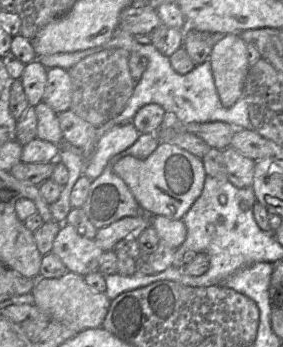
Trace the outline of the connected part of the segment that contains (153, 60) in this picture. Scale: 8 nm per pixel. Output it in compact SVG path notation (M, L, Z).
M117 29L112 38L101 46L76 52L56 53L38 57L36 59L38 59L47 69L60 67L68 70L83 58L106 49L124 49L129 53L137 53L144 56L147 58L147 67L136 84L132 96L124 110L116 117L97 127L98 138L116 125L132 122L137 111L147 104L158 104L165 110L165 112L174 113L180 123L224 122L234 127L235 130L251 128L247 101L243 96L229 108L225 108L222 105L215 87L209 60L206 60L200 65L196 65L196 67L188 74L180 75L171 66L169 57L160 53L152 43L141 44L124 30Z

